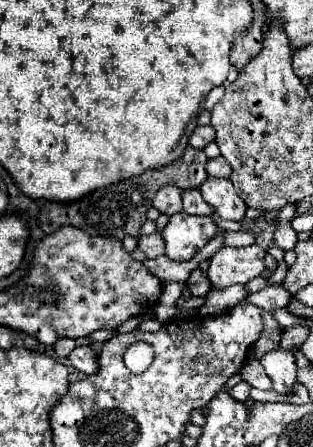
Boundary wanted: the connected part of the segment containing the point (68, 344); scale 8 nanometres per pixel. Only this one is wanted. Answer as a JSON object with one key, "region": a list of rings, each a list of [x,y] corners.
{"region":[[[60,338],[60,340],[54,344],[54,350],[56,350],[56,354],[58,354],[60,360],[66,360],[68,354],[70,354],[74,348],[76,348],[76,342],[70,340],[70,338]]]}

